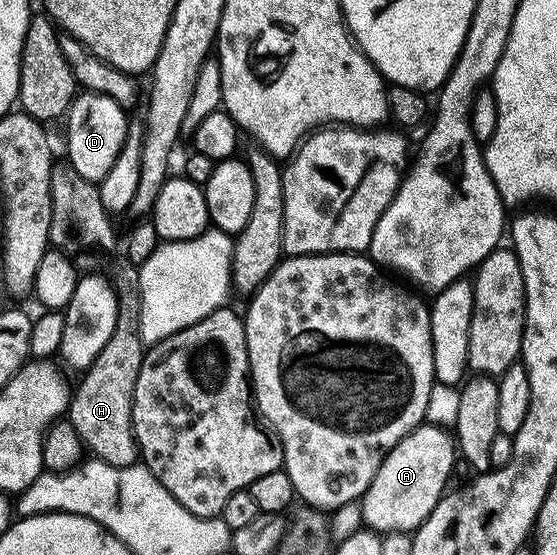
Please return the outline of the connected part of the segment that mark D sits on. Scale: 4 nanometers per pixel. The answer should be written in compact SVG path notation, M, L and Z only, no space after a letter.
M84 92L73 102L69 121L69 159L74 171L85 181L100 184L115 167L129 136L131 121L128 112L108 96Z

